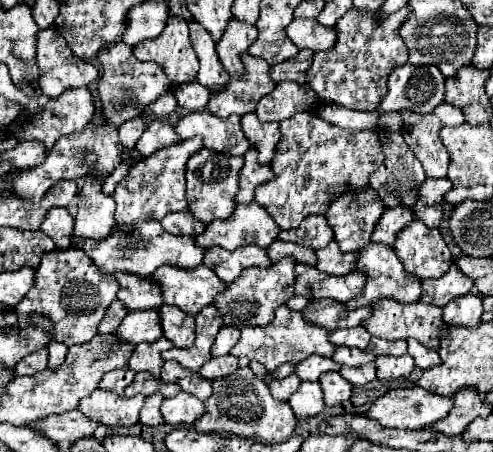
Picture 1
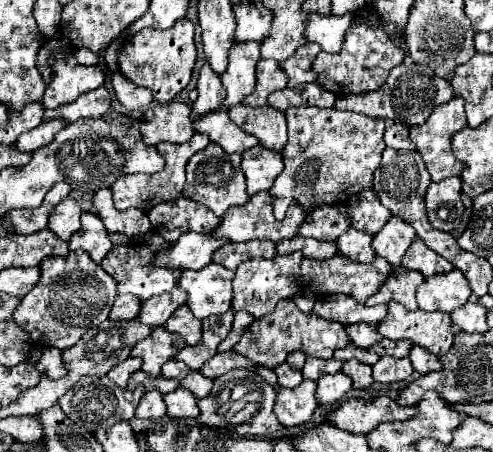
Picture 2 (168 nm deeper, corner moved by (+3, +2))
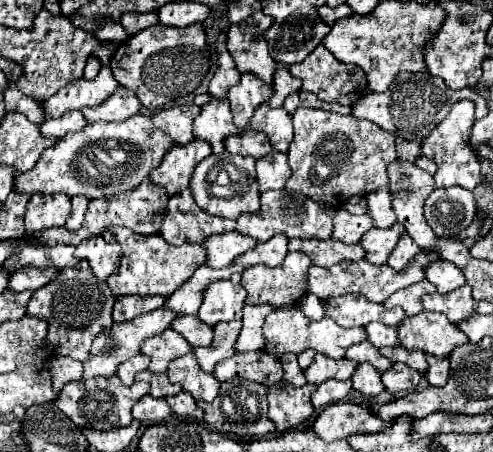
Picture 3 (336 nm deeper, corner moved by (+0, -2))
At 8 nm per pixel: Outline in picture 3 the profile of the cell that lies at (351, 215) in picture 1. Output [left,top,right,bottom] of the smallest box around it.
[366,187,396,229]

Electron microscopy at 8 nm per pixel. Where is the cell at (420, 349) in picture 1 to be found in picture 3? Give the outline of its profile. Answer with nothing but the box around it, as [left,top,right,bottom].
[424,355,448,385]

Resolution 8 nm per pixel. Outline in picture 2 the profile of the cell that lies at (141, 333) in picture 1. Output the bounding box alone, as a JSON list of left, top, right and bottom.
[137,287,187,327]

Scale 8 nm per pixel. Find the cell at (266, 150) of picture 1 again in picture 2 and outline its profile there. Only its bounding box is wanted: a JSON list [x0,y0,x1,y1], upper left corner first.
[229,105,287,151]

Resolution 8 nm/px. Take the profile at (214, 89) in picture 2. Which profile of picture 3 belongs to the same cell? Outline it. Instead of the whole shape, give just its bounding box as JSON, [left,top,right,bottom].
[194,95,240,153]

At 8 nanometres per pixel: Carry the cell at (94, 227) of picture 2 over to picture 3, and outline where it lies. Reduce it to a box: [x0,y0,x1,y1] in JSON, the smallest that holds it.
[76,235,120,281]

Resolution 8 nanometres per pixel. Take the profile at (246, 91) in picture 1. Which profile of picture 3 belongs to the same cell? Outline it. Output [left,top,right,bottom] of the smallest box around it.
[266,67,300,107]

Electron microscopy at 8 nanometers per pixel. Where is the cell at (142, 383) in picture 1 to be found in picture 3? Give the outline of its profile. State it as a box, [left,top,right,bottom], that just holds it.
[136,371,182,397]

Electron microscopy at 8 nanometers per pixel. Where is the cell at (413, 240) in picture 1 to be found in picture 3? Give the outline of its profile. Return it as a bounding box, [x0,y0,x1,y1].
[424,259,466,293]

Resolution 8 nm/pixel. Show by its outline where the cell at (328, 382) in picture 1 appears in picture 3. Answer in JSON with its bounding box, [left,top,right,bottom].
[312,379,352,409]

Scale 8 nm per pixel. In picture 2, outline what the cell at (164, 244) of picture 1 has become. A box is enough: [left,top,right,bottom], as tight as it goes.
[155,233,229,269]

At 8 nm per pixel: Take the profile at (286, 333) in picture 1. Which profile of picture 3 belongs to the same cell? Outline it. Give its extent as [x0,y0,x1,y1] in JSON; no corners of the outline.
[264,307,366,359]

